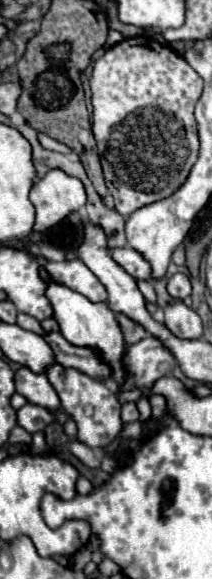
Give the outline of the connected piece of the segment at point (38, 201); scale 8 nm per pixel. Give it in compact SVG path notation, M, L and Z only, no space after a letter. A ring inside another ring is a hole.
M55 167L43 179L35 179L29 199L35 207L33 229L43 233L85 205L85 189L77 177Z

